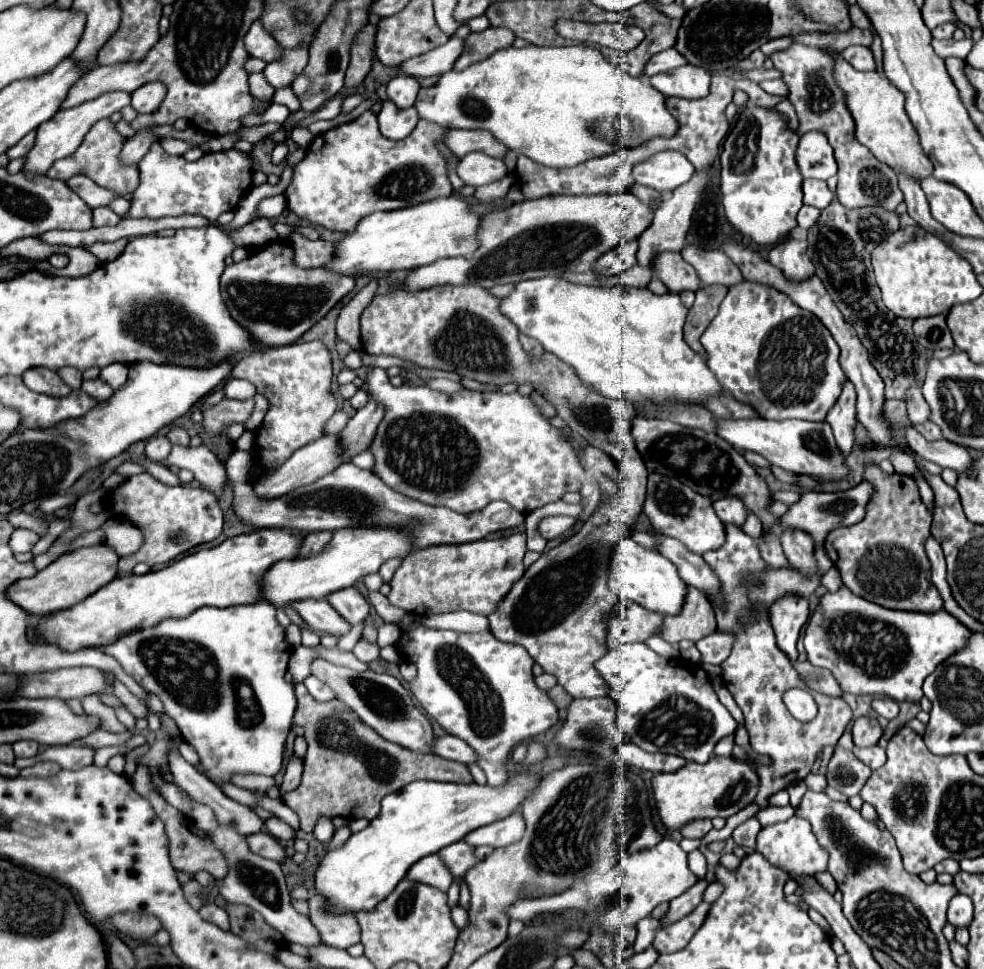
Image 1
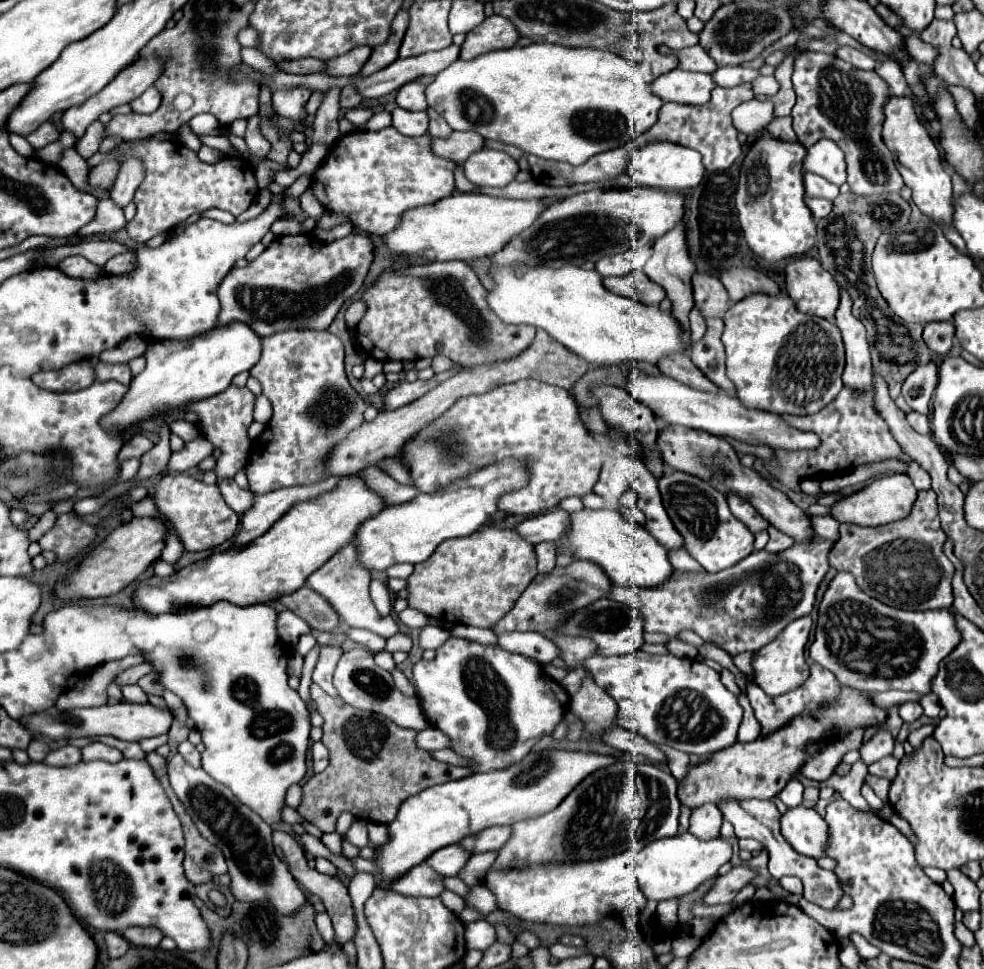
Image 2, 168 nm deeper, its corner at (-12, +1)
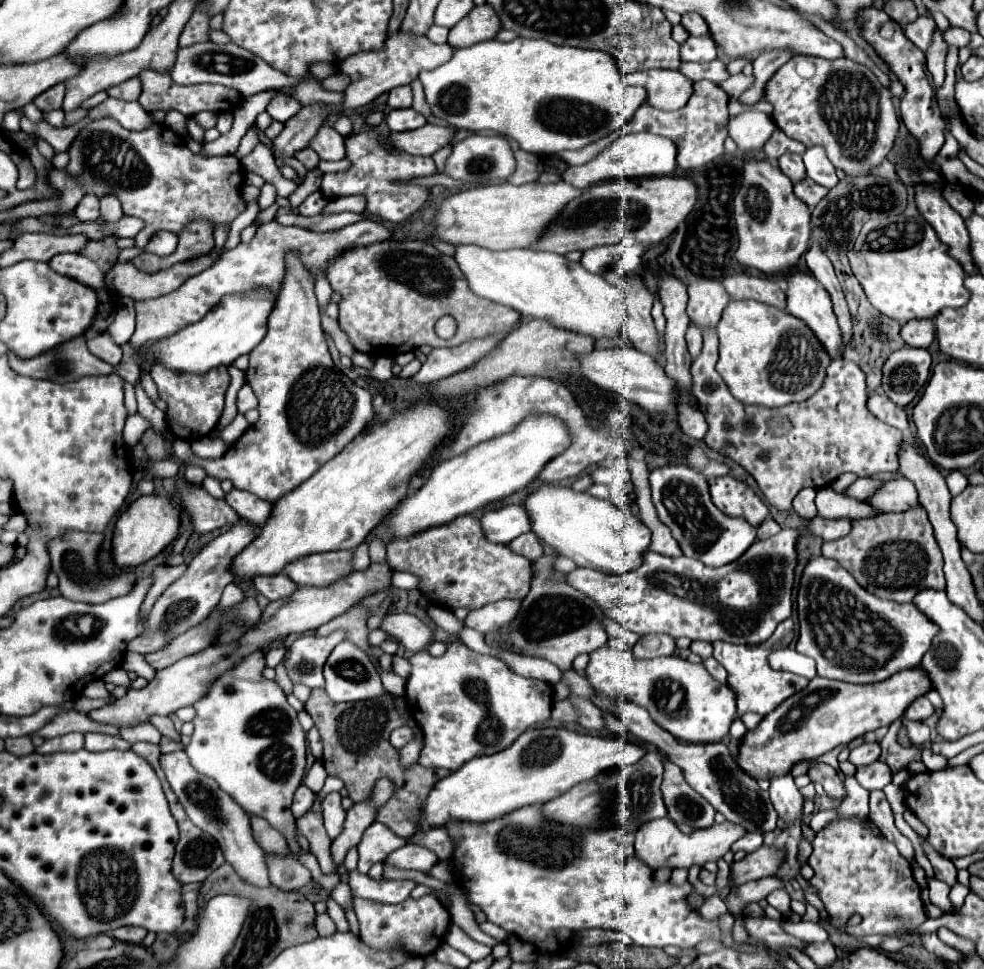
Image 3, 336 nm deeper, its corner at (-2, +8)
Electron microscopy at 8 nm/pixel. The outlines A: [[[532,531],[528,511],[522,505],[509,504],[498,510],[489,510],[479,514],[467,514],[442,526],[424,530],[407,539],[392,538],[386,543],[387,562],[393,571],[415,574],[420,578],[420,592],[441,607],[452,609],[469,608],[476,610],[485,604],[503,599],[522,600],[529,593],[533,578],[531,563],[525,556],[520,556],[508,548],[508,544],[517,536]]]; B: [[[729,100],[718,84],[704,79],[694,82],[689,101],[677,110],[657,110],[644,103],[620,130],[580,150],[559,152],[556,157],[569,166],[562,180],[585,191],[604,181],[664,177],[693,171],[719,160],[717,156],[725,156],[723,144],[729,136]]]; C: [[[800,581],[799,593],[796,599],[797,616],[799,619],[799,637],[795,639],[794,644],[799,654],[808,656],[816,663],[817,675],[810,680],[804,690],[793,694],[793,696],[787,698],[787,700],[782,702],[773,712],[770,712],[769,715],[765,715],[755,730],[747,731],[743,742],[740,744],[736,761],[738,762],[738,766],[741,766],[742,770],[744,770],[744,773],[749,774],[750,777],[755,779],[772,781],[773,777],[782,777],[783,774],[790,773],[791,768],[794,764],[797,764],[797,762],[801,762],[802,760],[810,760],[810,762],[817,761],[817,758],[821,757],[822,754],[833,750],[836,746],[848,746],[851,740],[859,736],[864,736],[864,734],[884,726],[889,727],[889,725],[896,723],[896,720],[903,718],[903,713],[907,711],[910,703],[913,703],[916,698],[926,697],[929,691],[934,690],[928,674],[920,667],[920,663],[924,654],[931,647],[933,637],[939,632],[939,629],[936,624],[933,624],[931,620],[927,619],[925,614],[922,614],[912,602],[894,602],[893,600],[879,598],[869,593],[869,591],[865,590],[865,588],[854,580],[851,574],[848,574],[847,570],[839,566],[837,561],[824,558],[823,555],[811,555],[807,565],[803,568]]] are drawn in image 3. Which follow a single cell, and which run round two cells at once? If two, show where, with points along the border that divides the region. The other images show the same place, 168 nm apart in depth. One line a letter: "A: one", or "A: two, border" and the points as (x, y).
A: two, border (479, 516), (480, 527), (484, 535), (494, 543), (504, 543), (507, 545)
B: two, border (569, 167), (588, 161), (624, 133), (650, 131), (664, 135), (674, 143), (677, 171)
C: two, border (919, 666), (900, 669), (885, 679), (873, 683), (853, 683), (817, 675)

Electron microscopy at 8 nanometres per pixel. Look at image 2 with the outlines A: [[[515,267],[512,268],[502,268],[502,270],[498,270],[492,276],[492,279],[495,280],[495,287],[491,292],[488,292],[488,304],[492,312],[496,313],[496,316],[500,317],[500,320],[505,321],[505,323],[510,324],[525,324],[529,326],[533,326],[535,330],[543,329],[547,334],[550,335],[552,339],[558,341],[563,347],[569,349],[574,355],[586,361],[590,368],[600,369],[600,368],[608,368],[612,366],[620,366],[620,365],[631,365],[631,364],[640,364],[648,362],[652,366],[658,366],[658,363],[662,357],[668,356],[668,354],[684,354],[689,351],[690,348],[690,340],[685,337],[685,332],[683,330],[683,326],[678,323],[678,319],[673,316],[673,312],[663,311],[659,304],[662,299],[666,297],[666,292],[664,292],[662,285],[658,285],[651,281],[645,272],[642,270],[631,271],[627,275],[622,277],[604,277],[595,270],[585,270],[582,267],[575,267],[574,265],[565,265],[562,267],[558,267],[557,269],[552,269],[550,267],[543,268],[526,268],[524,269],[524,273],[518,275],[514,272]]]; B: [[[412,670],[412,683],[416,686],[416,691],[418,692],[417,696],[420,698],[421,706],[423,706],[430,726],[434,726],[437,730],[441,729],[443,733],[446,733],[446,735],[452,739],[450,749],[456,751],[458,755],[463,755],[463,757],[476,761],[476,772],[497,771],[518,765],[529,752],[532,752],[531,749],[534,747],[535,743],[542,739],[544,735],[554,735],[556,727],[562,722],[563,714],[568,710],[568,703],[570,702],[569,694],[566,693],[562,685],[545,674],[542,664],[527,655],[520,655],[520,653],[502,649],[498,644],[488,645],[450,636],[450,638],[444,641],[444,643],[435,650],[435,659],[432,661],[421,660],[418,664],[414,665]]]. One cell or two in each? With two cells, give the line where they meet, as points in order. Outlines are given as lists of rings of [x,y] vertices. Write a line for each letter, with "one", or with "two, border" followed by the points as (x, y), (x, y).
A: two, border (602, 278), (602, 284), (612, 292), (626, 295), (632, 300), (648, 304), (658, 304)
B: one

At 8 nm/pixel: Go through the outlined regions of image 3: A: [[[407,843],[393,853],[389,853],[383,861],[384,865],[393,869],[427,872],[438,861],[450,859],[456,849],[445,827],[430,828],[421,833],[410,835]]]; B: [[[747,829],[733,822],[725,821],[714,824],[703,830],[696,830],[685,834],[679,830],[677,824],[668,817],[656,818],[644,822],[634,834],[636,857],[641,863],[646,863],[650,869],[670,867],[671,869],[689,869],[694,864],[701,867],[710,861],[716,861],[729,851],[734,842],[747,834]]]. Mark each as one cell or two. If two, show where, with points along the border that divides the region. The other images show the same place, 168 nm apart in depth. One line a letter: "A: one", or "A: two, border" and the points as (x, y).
A: two, border (407, 843), (423, 845), (430, 849), (438, 860)
B: one

